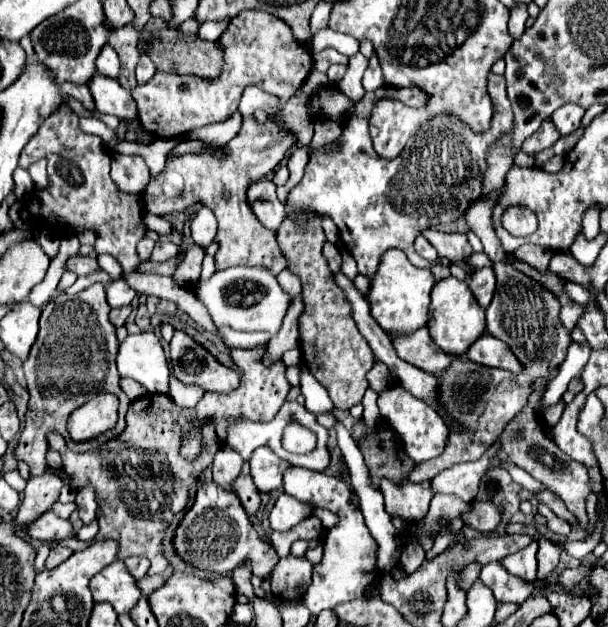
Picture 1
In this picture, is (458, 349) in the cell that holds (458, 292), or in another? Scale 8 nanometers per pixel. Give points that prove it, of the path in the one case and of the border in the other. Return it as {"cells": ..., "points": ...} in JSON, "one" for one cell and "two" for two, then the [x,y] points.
{"cells":"one","points":[[460,307]]}

